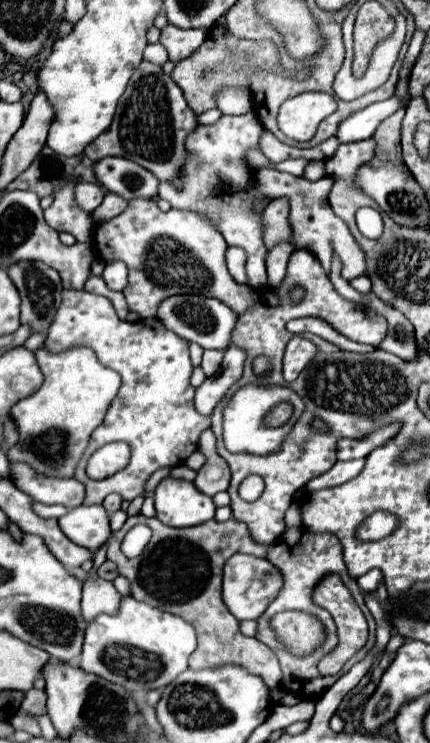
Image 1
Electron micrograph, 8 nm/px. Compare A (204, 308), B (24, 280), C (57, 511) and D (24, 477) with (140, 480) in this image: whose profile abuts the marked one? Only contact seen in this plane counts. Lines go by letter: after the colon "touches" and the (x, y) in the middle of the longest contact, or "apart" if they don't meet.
A: touches (171, 331)
B: touches (55, 313)
C: apart
D: touches (84, 487)

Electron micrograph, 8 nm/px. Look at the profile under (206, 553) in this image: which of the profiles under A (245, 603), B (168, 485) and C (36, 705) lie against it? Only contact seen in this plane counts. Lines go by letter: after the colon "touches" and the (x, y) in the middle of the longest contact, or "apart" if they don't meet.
A: touches (222, 580)
B: touches (181, 527)
C: apart

